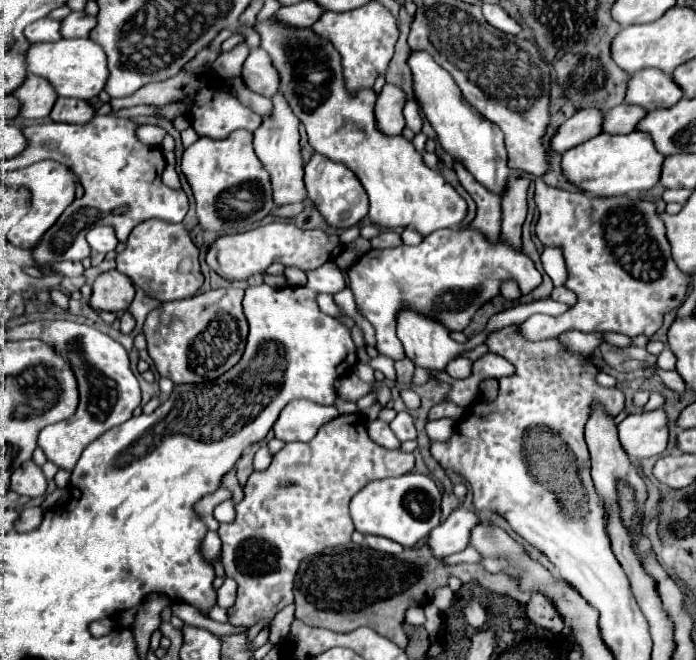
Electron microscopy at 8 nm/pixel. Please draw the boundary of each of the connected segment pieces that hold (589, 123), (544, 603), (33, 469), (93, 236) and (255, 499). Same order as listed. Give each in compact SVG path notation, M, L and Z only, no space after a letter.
M580 109L574 117L570 117L558 133L552 137L550 147L558 153L564 153L590 137L596 137L602 133L602 123L604 123L604 111L600 109Z
M540 591L532 593L532 599L526 605L526 617L534 625L540 625L552 633L562 633L562 629L564 629L564 617L556 611L550 597L546 597Z
M26 461L10 479L10 489L18 495L28 495L30 499L36 499L46 493L46 477L42 469L34 461Z
M100 225L96 229L92 229L92 233L88 233L88 243L94 251L100 251L100 253L108 253L108 251L114 251L116 245L118 245L118 239L116 239L116 231L108 225Z
M354 413L354 415L340 415L336 419L332 419L328 425L322 425L318 435L308 441L308 443L286 443L286 447L282 451L278 451L270 463L270 467L266 471L258 471L258 473L252 473L246 487L244 487L244 501L240 501L236 505L236 519L234 523L222 523L220 529L218 529L218 535L222 539L222 565L226 569L226 575L232 577L236 583L238 583L238 597L236 597L236 603L228 609L228 617L230 617L230 623L233 626L244 626L247 628L252 627L262 619L272 619L282 607L290 605L294 601L294 581L296 577L296 571L302 563L302 559L306 559L308 555L314 555L314 553L320 553L324 551L326 547L336 547L340 543L348 543L350 541L350 535L354 531L354 525L352 525L352 519L350 519L350 513L348 513L348 503L350 499L364 487L368 485L370 481L376 481L376 479L386 479L386 477L398 477L398 475L404 475L408 473L410 469L414 467L414 455L412 453L402 453L402 451L390 451L390 449L384 449L380 445L376 445L368 433L366 433L366 419L362 417L362 413Z

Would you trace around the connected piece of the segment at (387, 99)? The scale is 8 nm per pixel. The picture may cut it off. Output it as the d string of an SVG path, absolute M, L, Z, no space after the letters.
M386 83L380 91L380 97L376 101L376 121L382 133L388 135L400 135L404 129L404 115L402 109L406 105L406 93L404 89Z

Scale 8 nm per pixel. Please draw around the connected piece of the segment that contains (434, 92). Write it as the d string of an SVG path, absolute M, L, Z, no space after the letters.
M412 51L408 57L408 65L414 75L414 93L416 99L438 133L440 145L452 155L464 161L464 165L470 169L470 173L480 181L482 185L488 185L492 193L504 193L504 187L510 177L510 169L506 165L506 149L504 149L504 135L496 125L492 125L488 119L484 119L476 107L472 107L454 79L432 59L430 53L426 51Z

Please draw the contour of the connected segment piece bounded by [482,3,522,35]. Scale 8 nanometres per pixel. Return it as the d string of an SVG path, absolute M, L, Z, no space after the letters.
M484 3L484 5L482 5L482 13L484 13L486 21L488 21L492 27L496 27L496 29L500 29L500 31L504 31L504 33L510 33L510 35L520 35L522 27L520 27L518 21L512 19L500 5Z

